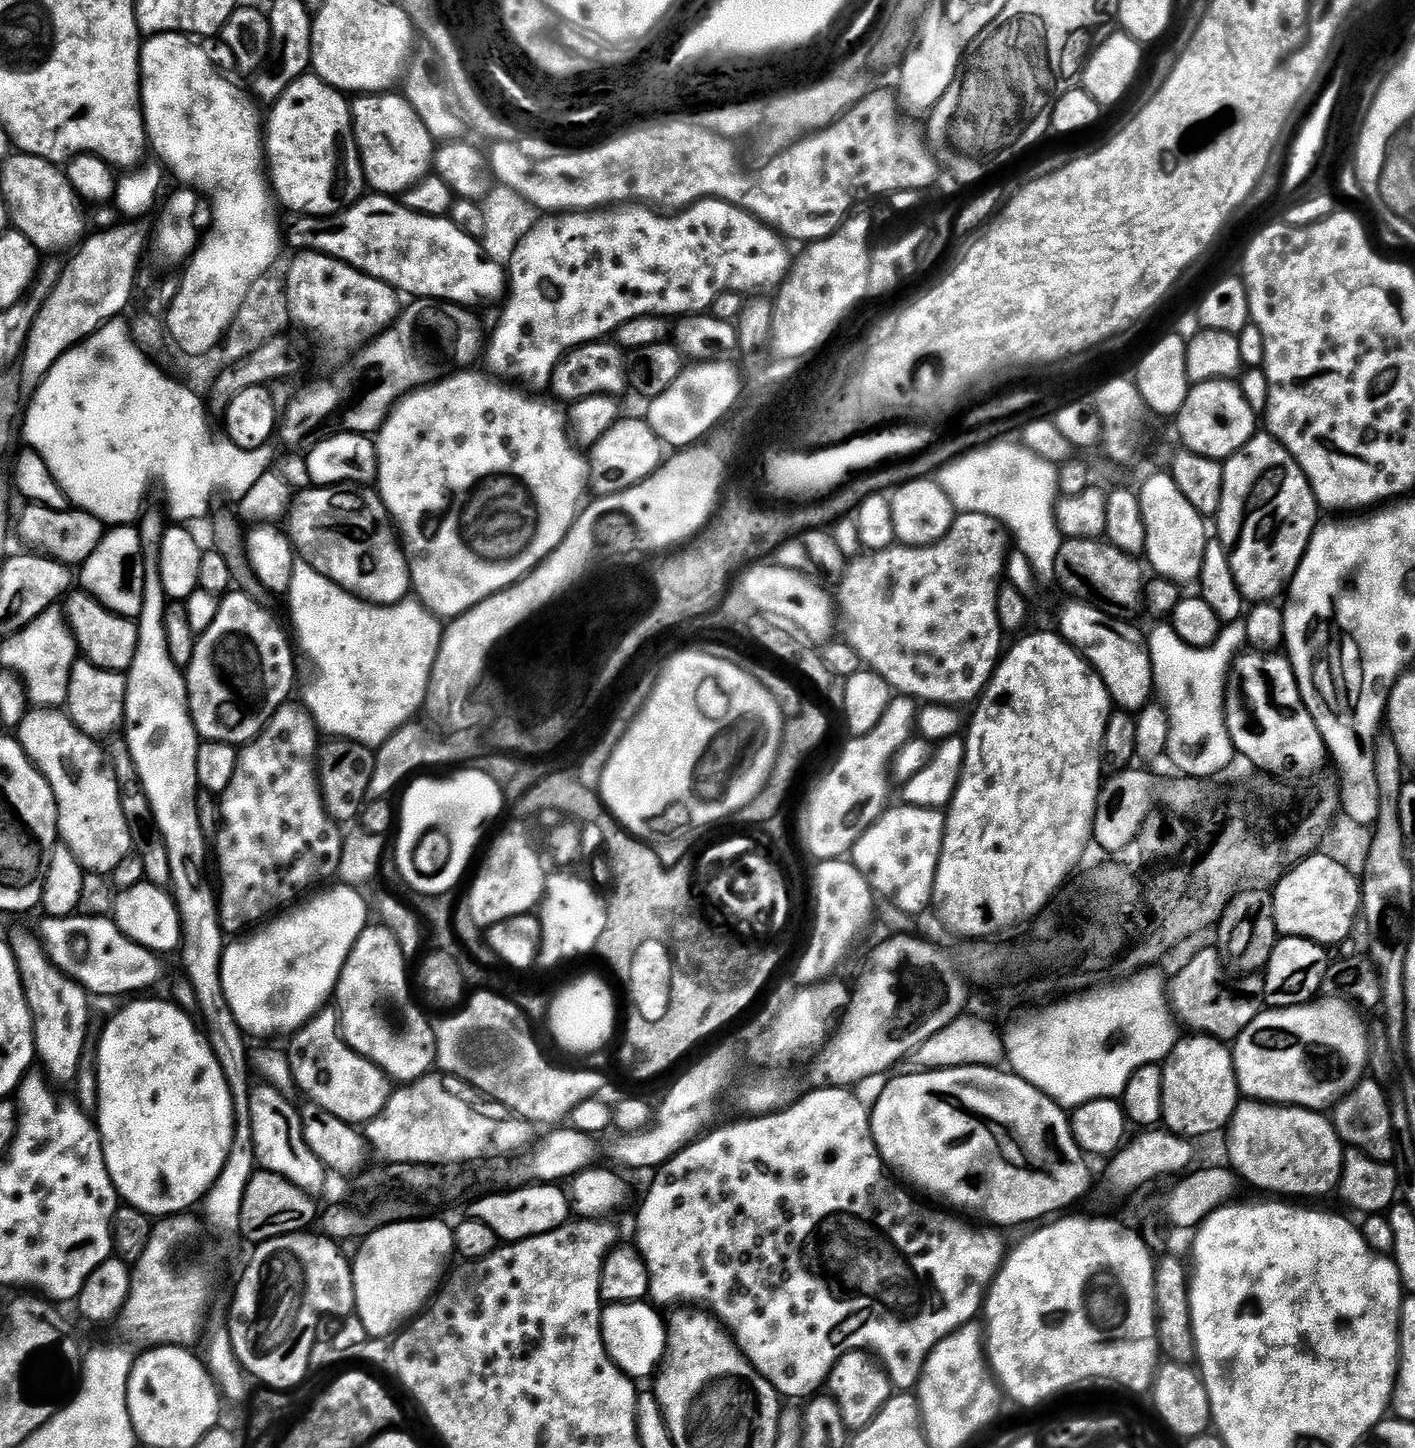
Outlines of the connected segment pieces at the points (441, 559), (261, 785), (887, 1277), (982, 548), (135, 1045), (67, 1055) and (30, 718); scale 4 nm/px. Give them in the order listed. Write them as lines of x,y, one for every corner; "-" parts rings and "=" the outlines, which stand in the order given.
460,370
457,376
448,376
445,380
440,378
431,384
425,384
423,388
409,392
404,399
397,402
392,413
388,415
387,422
374,436
378,462
378,491
398,529
404,556
408,559
408,573
412,579
411,591
415,599
437,618
461,616
463,612
468,612
476,604
493,596
495,592
509,588
511,584
518,583
529,572
533,572
564,541
566,534
572,529
572,523
576,520
578,509
581,507
580,499
584,496
584,488
586,492
586,460
585,457
580,457
583,455
570,441
565,417
555,408
557,405
543,404
540,400
523,396
522,393
510,389
513,387
500,382
488,384
489,377
483,371
472,371
476,370
=
289,702
281,706
281,708
272,715
268,725
260,731
249,744
243,745
243,747
239,749
237,765
234,766
234,776
230,780
230,784
226,786
224,792
219,797
220,819
222,823
214,836
214,839
216,839
216,844
214,840
214,864
215,867
216,864
220,867
220,884
218,880
220,926
224,929
225,933
228,934
240,934
245,930
251,929
253,926
259,925
261,922
267,921
273,914
279,913
281,910
287,909
293,902
299,901
301,897
305,895
303,892
306,891
307,888
313,887
312,889
315,889
317,886
328,882
323,882
323,880
328,880
330,878
332,880
339,870
339,859
342,858
344,842
341,829
338,827
335,820
328,817
328,812
324,809
324,799
320,796
320,781
318,779
318,743
316,744
318,729
316,727
316,721
312,719
312,714
307,708
301,706
299,703
296,704
295,702
=
820,1086
816,1089
818,1089
817,1092
808,1092
804,1097
801,1098
800,1096
795,1102
788,1104
787,1107
773,1111
771,1114
757,1115
755,1118
748,1118
752,1120
740,1120
737,1124
726,1125
725,1128
720,1128
721,1126
713,1127
707,1134
701,1135
700,1139
681,1150
673,1160
668,1160
665,1164
655,1169
653,1176
656,1177
652,1180
653,1188
649,1190
648,1197
645,1198
644,1205
641,1206
640,1213
636,1216
636,1241
634,1241
636,1251
639,1252
648,1267
648,1294
651,1303
656,1306
661,1306
660,1304
676,1304
679,1300
690,1300
696,1303
693,1305
703,1306
705,1309
711,1310
716,1319
731,1332
736,1344
744,1349
744,1355
747,1356
752,1365
756,1367
758,1374
762,1374
762,1378
766,1378
766,1382
770,1382
770,1386
774,1386
781,1397
788,1399
789,1396
789,1398
792,1399
789,1401
800,1402
796,1400
802,1399
803,1396
806,1396
805,1398
816,1396
817,1393
827,1385
828,1375
832,1372
834,1365
836,1365
847,1352
863,1352
865,1350
875,1354
882,1361
883,1367
888,1373
888,1378
892,1381
893,1389
912,1390
920,1383
920,1374
924,1370
924,1361
927,1360
928,1355
930,1355
950,1333
957,1332
957,1330
964,1327
965,1324
973,1323
973,1321
981,1315
986,1293
988,1289
991,1288
992,1280
998,1275
1000,1267
1003,1266
1006,1259
1004,1240
999,1236
1001,1233
997,1231
995,1227
976,1226
980,1228
971,1228
971,1226
967,1224
967,1222
969,1223
967,1219
961,1218
956,1214
949,1214
947,1211
944,1211
945,1213
935,1212
934,1209
927,1208
924,1204
919,1204
910,1193
903,1192
903,1190
908,1190
901,1187
886,1171
886,1165
880,1158
880,1151
876,1149
876,1144
872,1141
872,1118
870,1109
866,1106
862,1106
862,1102
858,1102
855,1091
849,1090
847,1087
829,1086
=
961,512
937,544
924,548
893,546
853,559
838,580
838,608
848,622
846,643
858,650
861,661
871,671
886,678
893,693
930,704
971,705
987,688
1002,659
996,596
1006,572
1008,544
1010,548
1004,525
994,518
=
138,998
134,1004
128,1004
124,1009
117,1011
115,1015
111,1017
108,1021
109,1024
104,1028
104,1034
100,1038
100,1050
95,1051
95,1061
96,1061
96,1074
97,1074
97,1106
98,1106
98,1127
100,1129
100,1141
104,1147
104,1157
106,1158
106,1166
108,1167
108,1173
110,1178
114,1182
119,1199
123,1201
125,1205
137,1208
146,1213
146,1215
153,1218
163,1218
166,1216
178,1216
187,1213
189,1210
201,1203
204,1197
208,1195
209,1190
214,1186
214,1182
218,1178
218,1174
222,1174
222,1166
226,1166
226,1158
230,1154
230,1146
232,1145
232,1139
234,1138
234,1126
236,1125
236,1113
232,1110
232,1095
230,1090
226,1086
226,1078
222,1074
222,1066
218,1066
218,1058
214,1058
214,1050
211,1044
208,1043
208,1037
203,1031
198,1027
197,1021
193,1019
189,1013
185,1012
180,1008
179,1004
173,1002
171,999
168,1000
142,1000
146,998
=
16,932
10,939
10,947
20,971
20,981
32,1011
32,1029
36,1039
36,1055
39,1063
53,1081
62,1080
71,1085
79,1074
79,1062
86,1053
86,1046
80,1043
80,1036
90,1036
90,996
81,984
77,984
48,956
44,942
39,935
=
39,706
33,707
22,718
18,739
20,745
24,747
24,752
54,790
58,806
56,831
59,839
72,851
74,858
78,858
85,873
110,874
116,869
118,862
122,862
122,858
133,855
134,845
130,830
126,826
126,818
122,814
120,783
116,781
116,772
106,759
105,749
103,747
100,749
96,745
99,743
93,737
87,736
72,721
67,711

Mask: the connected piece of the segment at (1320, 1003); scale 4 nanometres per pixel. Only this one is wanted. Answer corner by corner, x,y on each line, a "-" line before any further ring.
1317,998
1293,1008
1261,1010
1254,1022
1250,1022
1250,1026
1246,1026
1246,1030
1242,1030
1242,1034
1236,1037
1232,1048
1236,1081
1240,1083
1241,1093
1250,1100
1281,1106
1331,1109
1366,1076
1370,1032
1366,1024
1364,1028
1364,1020
1359,1014
1349,1001
1339,998

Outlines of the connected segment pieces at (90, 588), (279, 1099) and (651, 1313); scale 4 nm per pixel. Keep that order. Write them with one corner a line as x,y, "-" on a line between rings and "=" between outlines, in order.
112,526
107,529
98,542
98,550
86,558
78,572
78,580
83,591
93,596
103,608
114,614
139,618
144,605
144,555
140,530
136,526
=
263,1082
257,1083
250,1094
250,1118
254,1126
256,1163
265,1172
286,1178
311,1196
318,1196
325,1184
327,1169
306,1142
301,1109
288,1101
289,1097
=
637,1302
634,1304
608,1304
600,1314
600,1329
606,1350
620,1369
626,1375
631,1376
633,1381
641,1382
653,1375
657,1368
664,1361
664,1351
668,1348
668,1329
666,1327
665,1317
659,1316
657,1309
648,1302

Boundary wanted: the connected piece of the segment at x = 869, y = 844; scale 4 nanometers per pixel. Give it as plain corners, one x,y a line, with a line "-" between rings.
895,806
889,807
885,811
884,815
880,817
876,823
870,826
870,830
866,830
866,834
862,834
862,838
858,838
858,842
853,846
850,859
853,864
855,864
856,869
860,871
865,878
868,879
868,884
875,893
876,896
885,896
890,900
897,908
900,914
906,914
909,912
910,915
916,916
919,912
929,911
930,905
932,904
932,895
934,894
934,882
936,881
936,871
938,870
938,862
940,861
940,851
942,850
942,842
944,841
944,821
946,819
945,813
943,811
937,810
935,808
914,808
911,806
899,806
900,808
895,808

